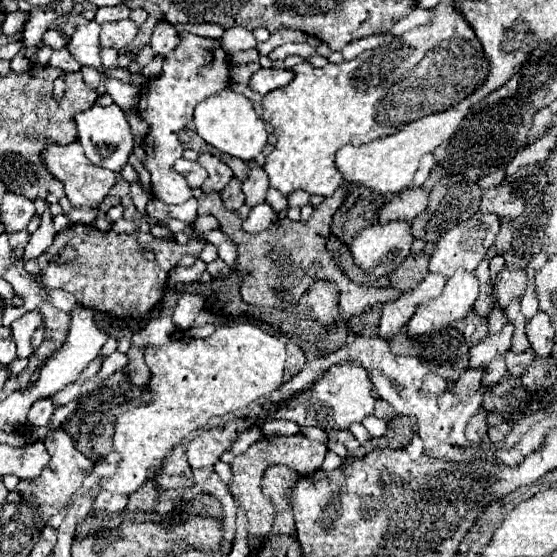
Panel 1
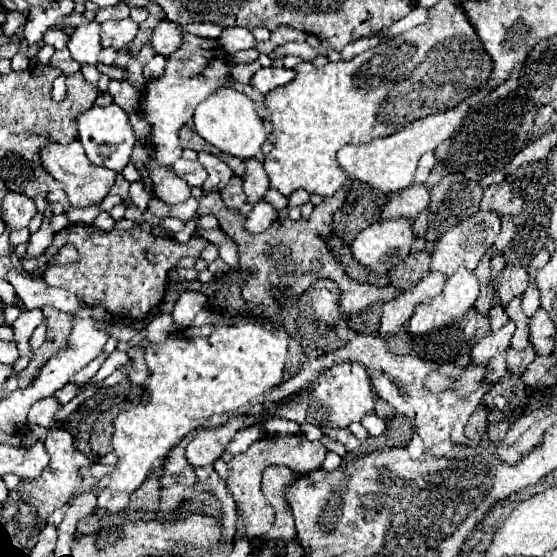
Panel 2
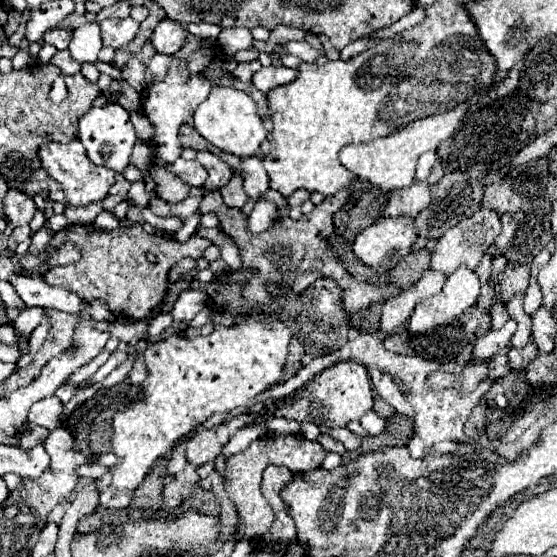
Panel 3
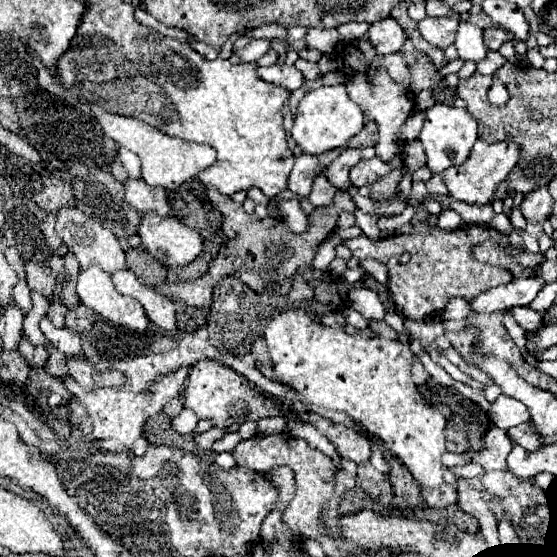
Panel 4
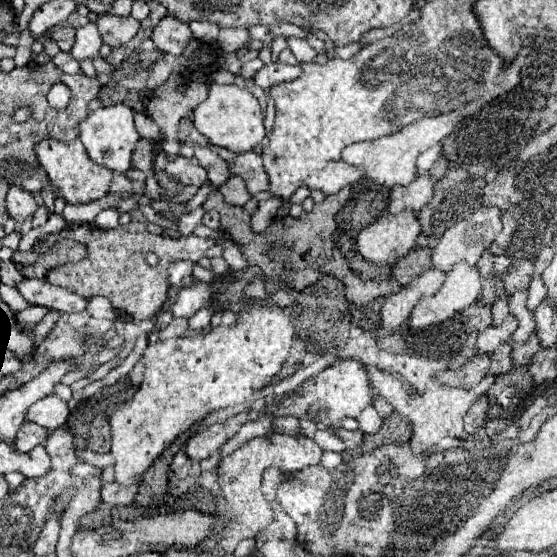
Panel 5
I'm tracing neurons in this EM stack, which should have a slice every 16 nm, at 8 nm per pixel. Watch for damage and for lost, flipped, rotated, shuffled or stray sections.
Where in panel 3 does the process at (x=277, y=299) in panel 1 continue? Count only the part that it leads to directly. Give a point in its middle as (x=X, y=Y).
(x=291, y=254)

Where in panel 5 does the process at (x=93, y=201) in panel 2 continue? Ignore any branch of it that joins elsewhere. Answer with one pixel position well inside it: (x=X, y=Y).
(x=68, y=166)

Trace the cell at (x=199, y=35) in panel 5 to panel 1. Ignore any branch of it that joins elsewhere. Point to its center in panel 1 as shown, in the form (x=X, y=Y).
(x=209, y=31)

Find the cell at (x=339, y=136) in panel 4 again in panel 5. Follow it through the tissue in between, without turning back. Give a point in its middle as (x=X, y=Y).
(x=231, y=117)

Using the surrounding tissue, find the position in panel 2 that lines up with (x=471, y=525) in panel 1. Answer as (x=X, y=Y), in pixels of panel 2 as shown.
(x=471, y=525)

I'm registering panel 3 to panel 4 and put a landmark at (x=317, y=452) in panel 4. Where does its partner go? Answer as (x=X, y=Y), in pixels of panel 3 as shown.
(x=239, y=452)

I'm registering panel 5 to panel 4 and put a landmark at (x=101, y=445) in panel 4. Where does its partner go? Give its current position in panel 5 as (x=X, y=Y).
(x=455, y=445)

